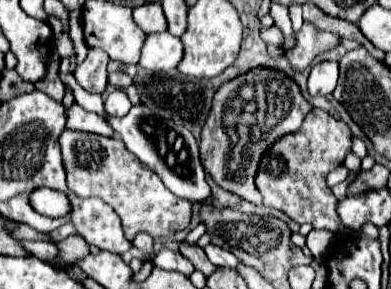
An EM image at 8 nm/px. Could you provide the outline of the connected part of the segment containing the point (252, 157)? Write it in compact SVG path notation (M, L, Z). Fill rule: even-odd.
M256 68L222 84L214 94L210 114L198 140L200 162L206 174L210 174L220 188L252 204L262 204L262 196L254 184L262 156L282 136L294 134L310 110L312 106L302 98L300 88L276 70ZM258 90L264 90L264 98Z

